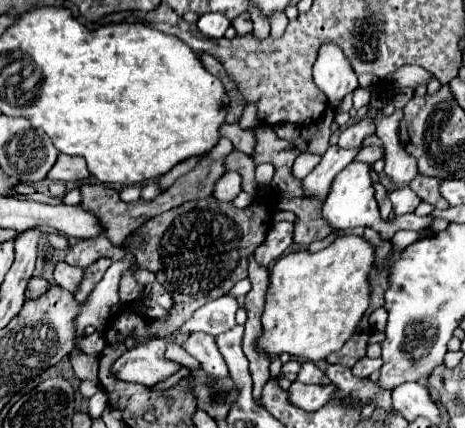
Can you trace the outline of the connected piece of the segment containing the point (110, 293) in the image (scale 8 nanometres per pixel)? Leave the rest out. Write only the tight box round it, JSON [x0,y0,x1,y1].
[75,248,135,340]

